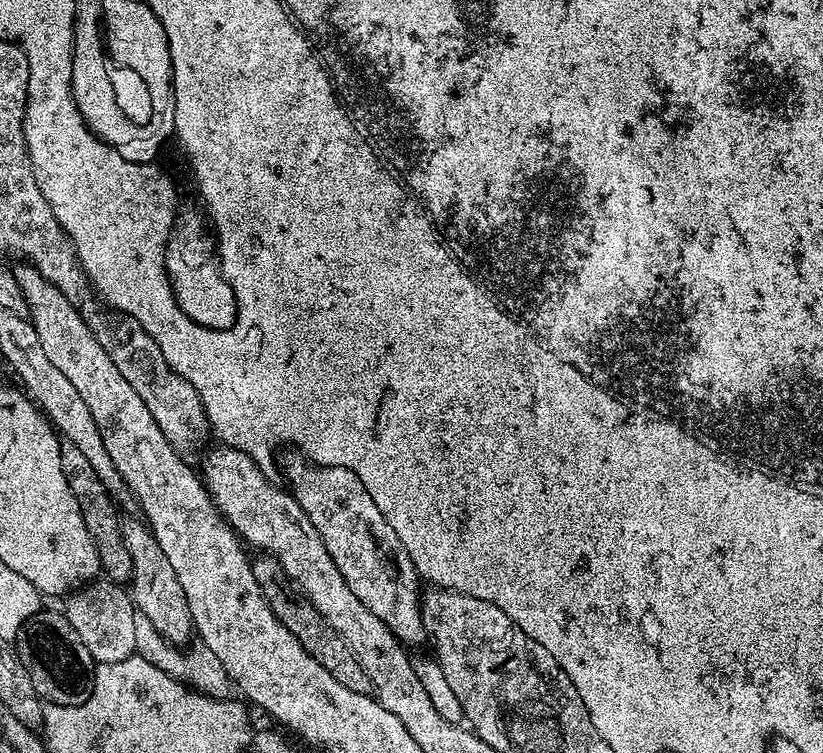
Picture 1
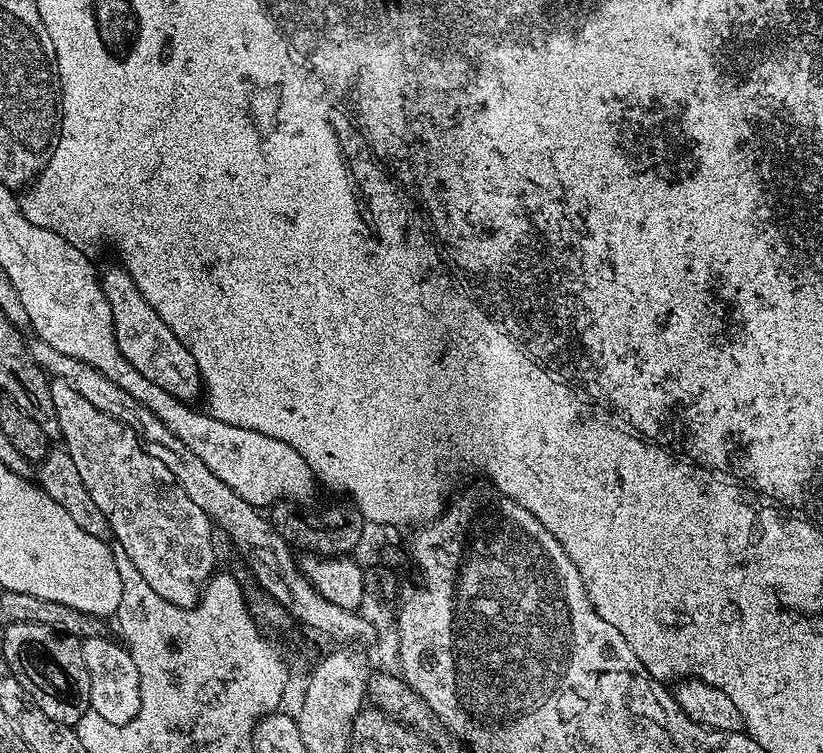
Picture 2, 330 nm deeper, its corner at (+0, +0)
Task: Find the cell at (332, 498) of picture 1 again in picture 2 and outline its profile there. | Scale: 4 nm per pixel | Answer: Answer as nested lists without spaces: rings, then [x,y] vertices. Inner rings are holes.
[[[123,266],[115,267],[108,268],[105,272],[103,270],[100,285],[106,294],[106,302],[110,302],[112,325],[122,358],[126,358],[126,362],[130,362],[130,366],[134,366],[134,370],[138,370],[142,378],[150,378],[154,386],[162,386],[162,390],[185,402],[195,401],[195,396],[201,395],[202,381],[198,362],[194,362],[194,354],[190,354],[190,350],[186,350],[186,346],[178,342],[174,330],[170,330],[170,326],[166,326],[166,322],[158,318],[150,302],[142,298],[128,271]]]

